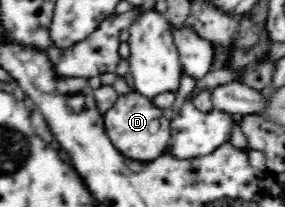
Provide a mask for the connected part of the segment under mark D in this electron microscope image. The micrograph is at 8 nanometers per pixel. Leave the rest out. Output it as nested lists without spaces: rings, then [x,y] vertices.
[[[134,88],[123,93],[103,116],[107,135],[125,157],[142,162],[153,161],[163,155],[163,151],[171,144],[170,120],[163,116],[163,112],[152,103],[151,98],[141,95]]]

